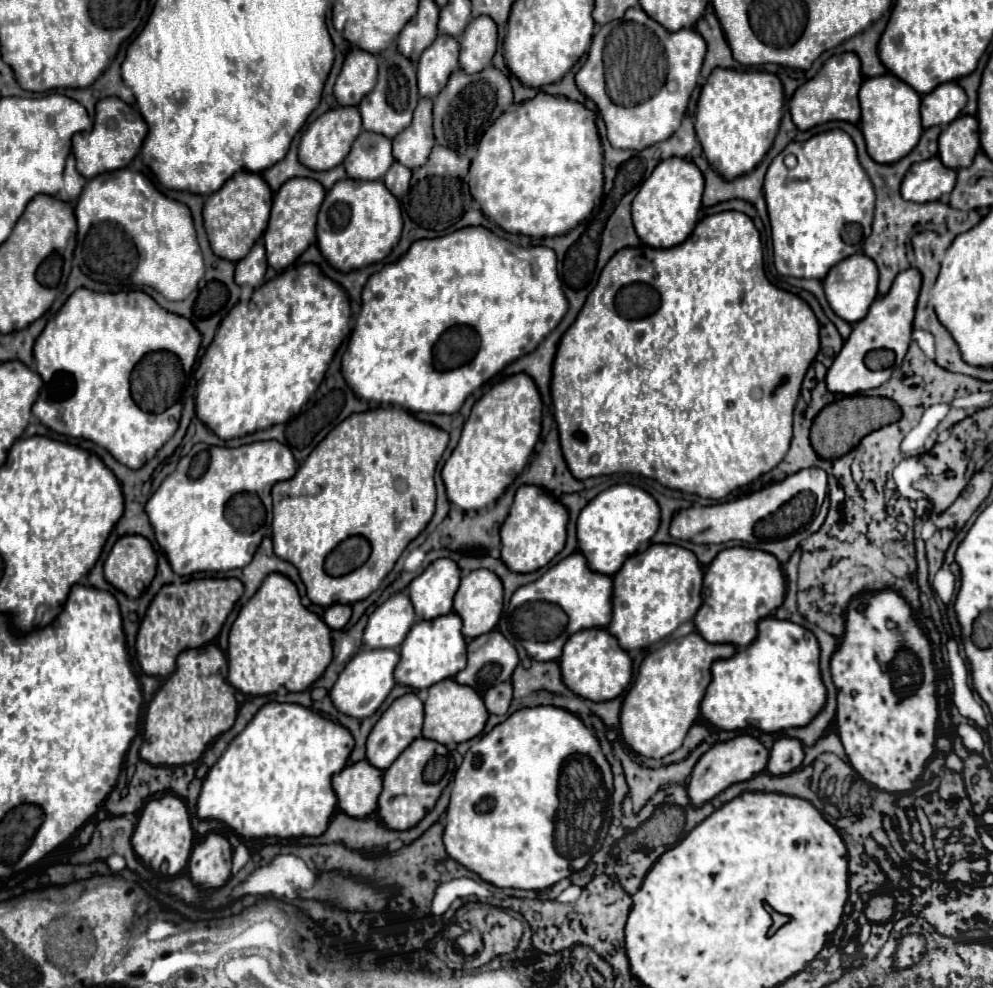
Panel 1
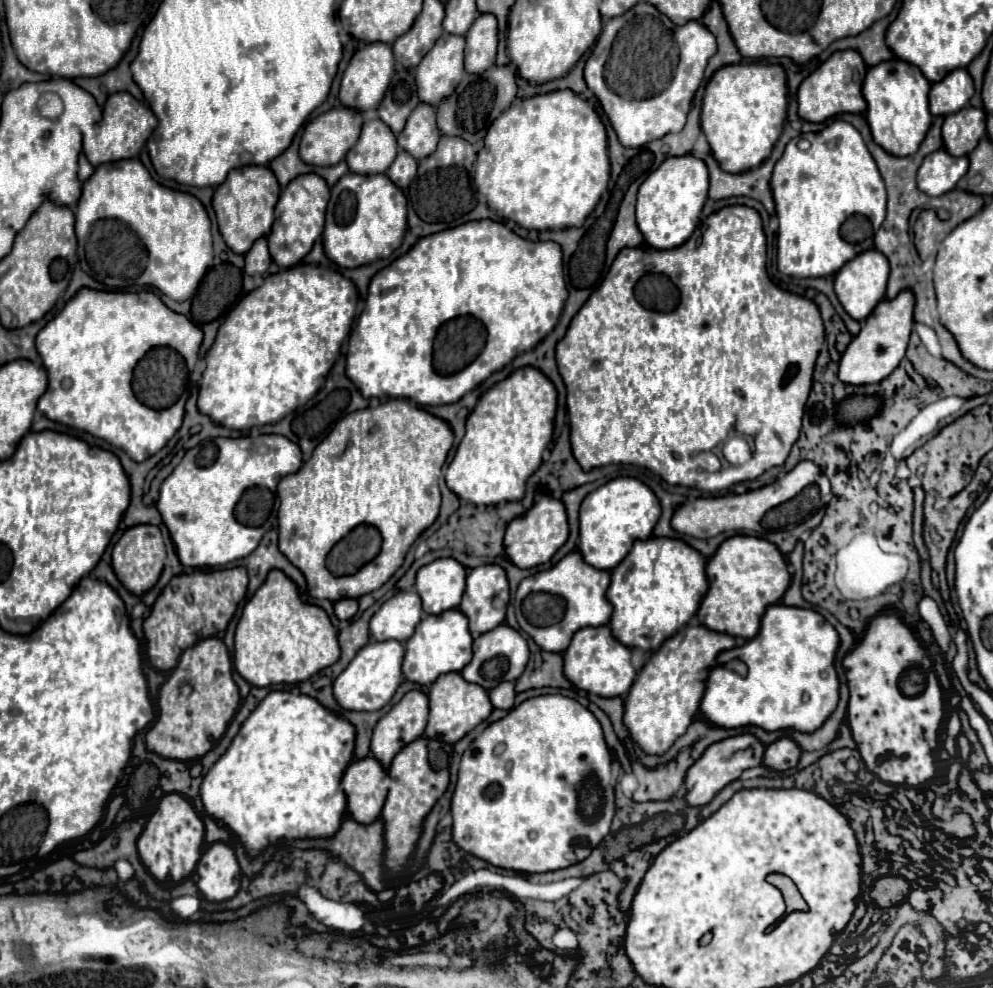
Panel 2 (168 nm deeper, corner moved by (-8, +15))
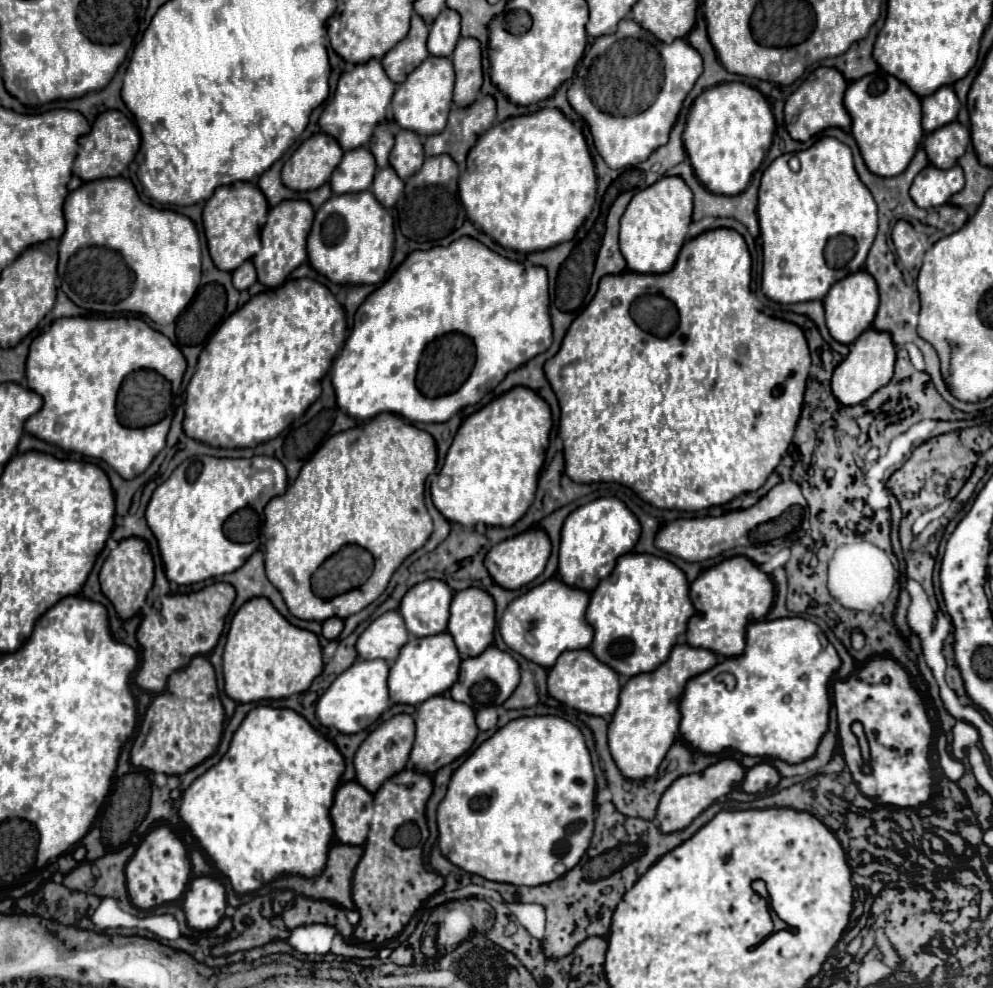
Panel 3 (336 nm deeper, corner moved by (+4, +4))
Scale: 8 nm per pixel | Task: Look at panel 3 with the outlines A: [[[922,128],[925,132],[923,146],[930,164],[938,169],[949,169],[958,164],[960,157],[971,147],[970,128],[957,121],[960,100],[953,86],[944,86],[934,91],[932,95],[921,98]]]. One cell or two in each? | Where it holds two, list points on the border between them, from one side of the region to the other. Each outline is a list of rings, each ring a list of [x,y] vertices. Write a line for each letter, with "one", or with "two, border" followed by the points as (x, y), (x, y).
A: two, border (956, 120), (952, 120), (925, 134)

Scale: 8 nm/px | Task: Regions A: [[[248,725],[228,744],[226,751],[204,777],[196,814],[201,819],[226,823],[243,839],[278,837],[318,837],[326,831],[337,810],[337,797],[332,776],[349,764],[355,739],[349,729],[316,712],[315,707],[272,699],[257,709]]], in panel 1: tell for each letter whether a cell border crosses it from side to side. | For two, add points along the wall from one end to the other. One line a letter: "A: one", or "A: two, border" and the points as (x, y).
A: one

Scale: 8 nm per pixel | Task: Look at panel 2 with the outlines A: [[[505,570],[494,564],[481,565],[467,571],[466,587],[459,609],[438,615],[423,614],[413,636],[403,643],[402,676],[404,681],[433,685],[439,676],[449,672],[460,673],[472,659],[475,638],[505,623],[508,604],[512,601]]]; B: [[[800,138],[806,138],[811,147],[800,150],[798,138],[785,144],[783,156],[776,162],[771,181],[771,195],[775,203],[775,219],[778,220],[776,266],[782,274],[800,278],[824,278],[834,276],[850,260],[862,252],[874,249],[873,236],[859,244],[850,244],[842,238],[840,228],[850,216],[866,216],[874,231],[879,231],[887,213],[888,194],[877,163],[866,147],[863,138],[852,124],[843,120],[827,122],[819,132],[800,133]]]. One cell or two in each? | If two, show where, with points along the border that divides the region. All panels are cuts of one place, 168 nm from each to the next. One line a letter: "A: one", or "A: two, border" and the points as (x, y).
A: two, border (459, 609), (467, 621), (468, 631), (473, 639)
B: one

